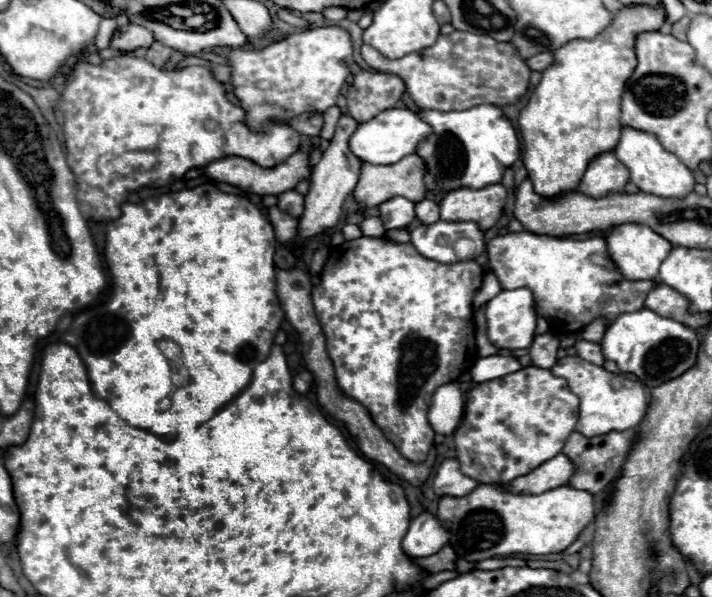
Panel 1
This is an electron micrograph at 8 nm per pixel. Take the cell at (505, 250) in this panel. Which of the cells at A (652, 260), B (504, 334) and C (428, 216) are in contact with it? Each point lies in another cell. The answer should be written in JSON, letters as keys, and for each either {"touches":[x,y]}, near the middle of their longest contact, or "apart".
{"A":{"touches":[619,268]},"B":{"touches":[525,287]},"C":"apart"}

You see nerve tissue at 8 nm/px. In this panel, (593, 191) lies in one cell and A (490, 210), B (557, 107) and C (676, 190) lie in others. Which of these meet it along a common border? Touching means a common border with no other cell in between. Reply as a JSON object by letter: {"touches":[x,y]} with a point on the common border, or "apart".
{"A":"apart","B":{"touches":[589,163]},"C":{"touches":[623,164]}}

